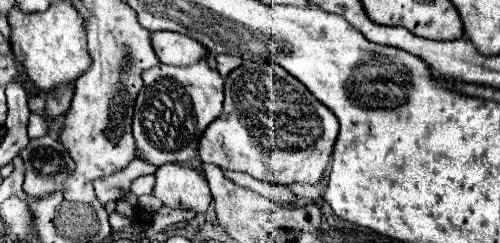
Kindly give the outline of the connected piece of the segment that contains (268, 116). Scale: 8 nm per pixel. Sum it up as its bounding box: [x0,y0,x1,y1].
[199,62,339,184]

